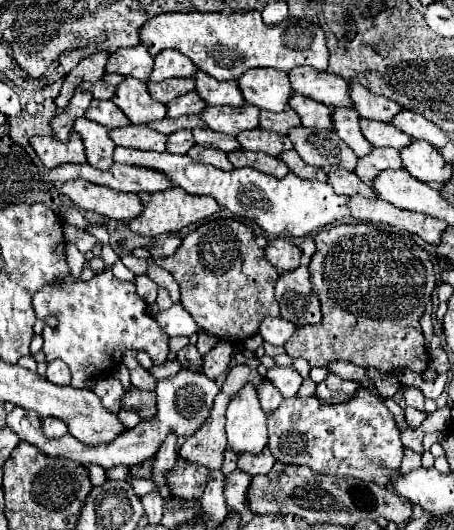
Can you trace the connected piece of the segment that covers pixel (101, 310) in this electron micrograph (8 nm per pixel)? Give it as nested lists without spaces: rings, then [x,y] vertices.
[[[105,270],[101,274],[95,274],[89,282],[75,282],[71,276],[67,276],[65,286],[61,290],[53,288],[53,286],[45,286],[41,292],[37,292],[37,296],[33,298],[33,308],[35,314],[39,318],[45,318],[49,314],[57,314],[59,324],[57,328],[43,328],[43,352],[47,356],[47,360],[55,360],[61,358],[69,370],[71,370],[71,386],[75,388],[83,388],[85,378],[97,378],[101,374],[105,374],[105,368],[115,368],[119,366],[123,352],[125,350],[145,350],[153,364],[163,364],[167,354],[169,354],[169,338],[161,332],[159,324],[149,316],[149,308],[145,304],[145,300],[141,300],[141,296],[137,296],[137,288],[133,282],[125,282],[125,280],[117,280],[113,276],[111,270]]]

